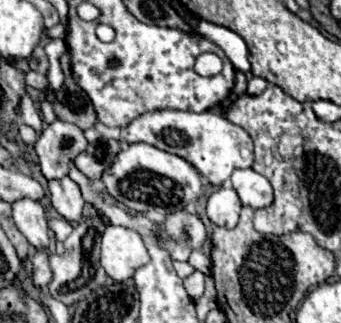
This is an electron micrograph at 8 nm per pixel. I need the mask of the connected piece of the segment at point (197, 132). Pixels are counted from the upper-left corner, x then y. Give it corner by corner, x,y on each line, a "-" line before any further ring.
154,111
144,113
142,117
134,119
128,127
122,129
122,137
128,143
148,143
162,151
180,155
186,159
194,169
210,183
210,185
222,185
230,179
234,169
246,169
254,163
254,147
250,135
230,123
224,113
216,111
204,111
204,113
192,113
192,111

